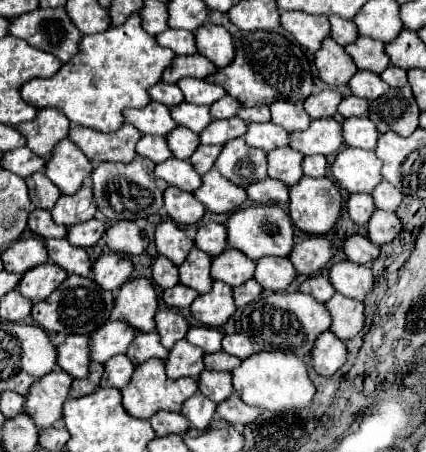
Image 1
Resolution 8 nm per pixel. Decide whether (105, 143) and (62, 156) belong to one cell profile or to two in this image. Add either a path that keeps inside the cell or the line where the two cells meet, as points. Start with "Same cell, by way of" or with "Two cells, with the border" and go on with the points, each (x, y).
Two cells, with the border (68, 137), (94, 165)

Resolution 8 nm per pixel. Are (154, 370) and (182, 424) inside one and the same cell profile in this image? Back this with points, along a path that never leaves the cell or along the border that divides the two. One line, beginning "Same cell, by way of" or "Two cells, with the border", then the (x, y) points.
Two cells, with the border (149, 419), (151, 418), (151, 416), (153, 416), (153, 414), (156, 414), (158, 411), (161, 410), (167, 412), (180, 413)

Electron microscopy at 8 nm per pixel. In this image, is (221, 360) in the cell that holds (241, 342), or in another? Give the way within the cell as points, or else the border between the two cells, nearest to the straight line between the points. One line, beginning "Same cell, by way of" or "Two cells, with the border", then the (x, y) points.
Two cells, with the border (222, 349), (225, 352), (227, 352), (227, 354), (236, 356), (237, 358), (240, 358), (242, 361)

